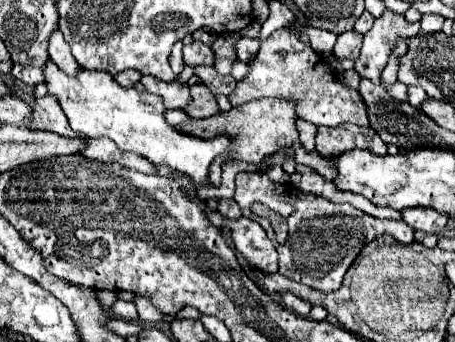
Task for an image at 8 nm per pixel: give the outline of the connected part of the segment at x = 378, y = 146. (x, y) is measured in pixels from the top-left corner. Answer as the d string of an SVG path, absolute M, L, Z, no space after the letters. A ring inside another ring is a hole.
M344 123L338 127L318 127L316 151L322 157L338 157L348 149L368 149L376 155L386 155L386 143L370 127Z

